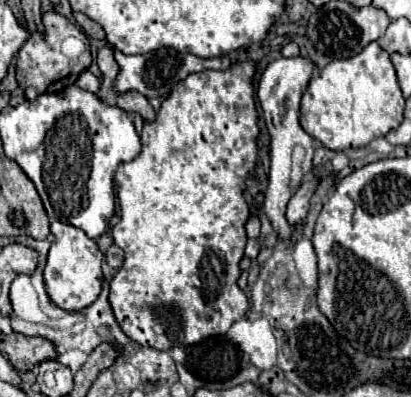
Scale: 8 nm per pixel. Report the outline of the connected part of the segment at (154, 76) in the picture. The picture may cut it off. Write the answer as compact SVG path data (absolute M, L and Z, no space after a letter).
M114 49L114 57L120 65L120 73L116 77L114 89L118 93L138 91L148 99L152 99L152 97L164 99L164 97L168 97L168 93L172 91L172 87L180 79L184 79L184 77L188 77L190 73L196 73L196 71L214 69L218 65L216 59L200 59L200 57L194 57L194 55L188 55L188 53L178 53L174 49L158 49L158 51L148 53L148 55L124 55L118 49Z

